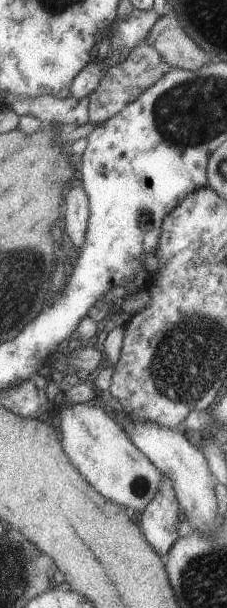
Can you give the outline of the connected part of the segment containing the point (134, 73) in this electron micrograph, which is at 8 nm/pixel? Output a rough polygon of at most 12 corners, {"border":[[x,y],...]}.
{"border":[[144,41],[87,96],[89,122],[132,103],[171,69]]}

